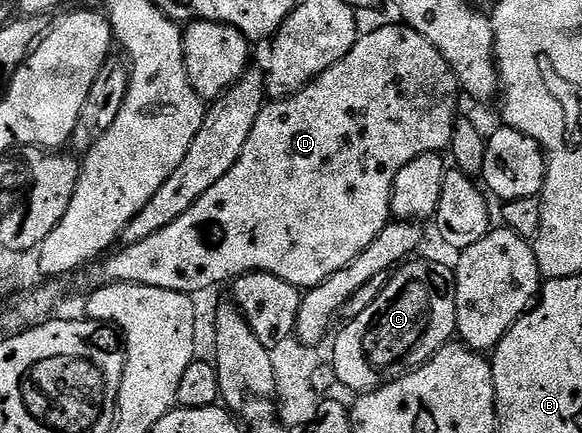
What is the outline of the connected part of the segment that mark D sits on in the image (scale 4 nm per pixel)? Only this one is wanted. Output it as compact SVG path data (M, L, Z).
M406 25L398 26L379 27L368 35L367 32L360 34L346 57L337 61L337 65L325 69L325 73L305 85L305 89L288 99L277 99L264 105L257 121L253 121L253 133L249 133L249 141L245 141L245 149L241 149L241 157L237 157L237 165L233 165L233 169L229 169L229 173L225 173L225 177L221 177L221 181L217 181L217 185L213 185L213 189L205 193L205 197L189 205L189 209L185 209L185 213L181 213L177 221L165 225L165 229L153 233L153 237L145 237L145 241L120 246L114 253L96 262L87 275L88 288L106 287L109 283L136 283L157 289L196 293L195 291L207 291L218 283L230 284L251 271L264 271L273 273L273 277L281 277L281 281L289 281L289 285L294 287L310 289L333 277L337 269L345 269L345 265L349 265L349 261L353 261L357 253L365 253L365 249L369 249L369 245L373 245L373 241L387 228L387 224L392 222L391 190L397 173L401 173L401 169L405 169L405 165L409 165L413 157L421 157L421 153L446 152L450 148L453 129L460 114L461 88L449 61L445 61L445 57L441 57L441 53L437 53L437 49L433 49L433 45L429 45L429 41L421 37L421 33Z

